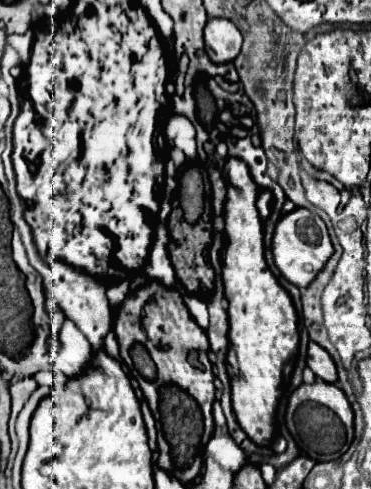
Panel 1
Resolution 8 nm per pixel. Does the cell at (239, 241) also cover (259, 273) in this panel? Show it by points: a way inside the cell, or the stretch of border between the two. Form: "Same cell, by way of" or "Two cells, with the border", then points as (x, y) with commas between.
Same cell, by way of (245, 257)

